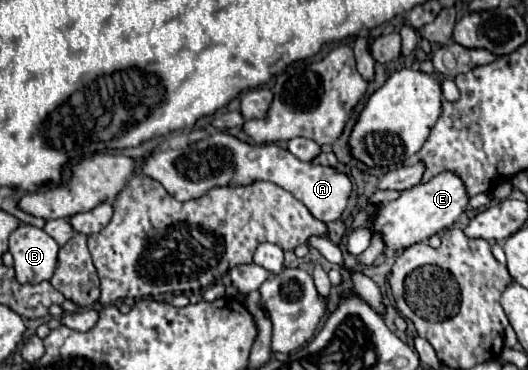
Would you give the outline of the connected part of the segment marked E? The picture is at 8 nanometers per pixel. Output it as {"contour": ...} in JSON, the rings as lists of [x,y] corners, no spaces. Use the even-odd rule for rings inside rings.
{"contour":[[[442,172],[432,180],[428,180],[426,184],[418,184],[402,192],[398,200],[384,204],[382,210],[376,214],[372,234],[378,234],[382,238],[388,254],[396,254],[398,250],[428,240],[432,234],[450,228],[460,218],[466,206],[468,206],[468,196],[462,180],[458,180],[458,176],[454,176],[452,172]]]}

